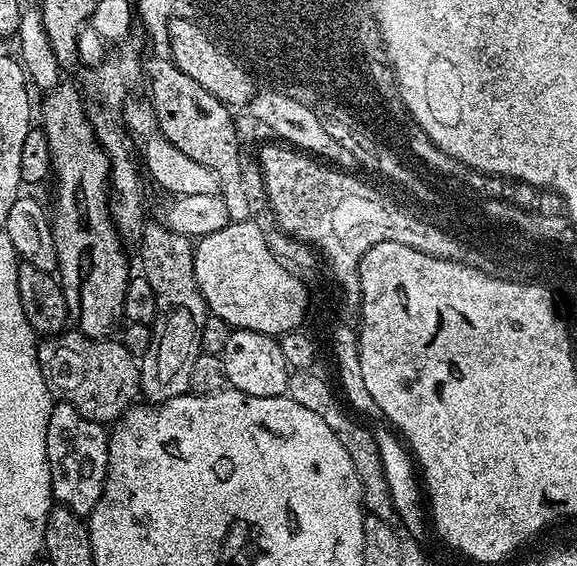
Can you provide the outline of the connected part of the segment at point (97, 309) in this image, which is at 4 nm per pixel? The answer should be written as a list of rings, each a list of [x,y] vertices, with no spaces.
[[[66,82],[57,84],[48,93],[49,96],[39,104],[39,124],[44,128],[53,159],[53,172],[57,176],[57,197],[51,208],[51,227],[58,251],[57,272],[59,283],[65,292],[70,313],[75,314],[76,327],[84,336],[105,338],[123,316],[123,298],[131,279],[129,260],[125,257],[126,245],[117,230],[114,213],[111,211],[111,165],[109,154],[101,146],[98,133],[93,132],[93,124],[85,113],[85,104],[81,96]]]

